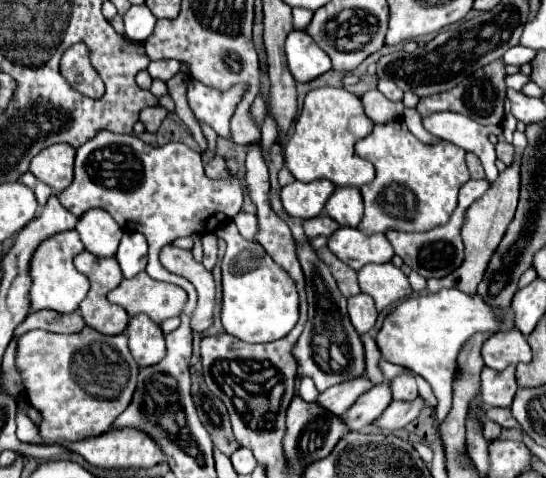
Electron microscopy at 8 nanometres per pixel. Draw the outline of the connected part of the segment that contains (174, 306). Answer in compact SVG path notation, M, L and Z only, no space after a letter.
M142 271L132 279L122 279L122 283L108 293L108 301L124 307L130 317L146 313L152 321L162 323L180 313L186 293L176 285L154 281Z

